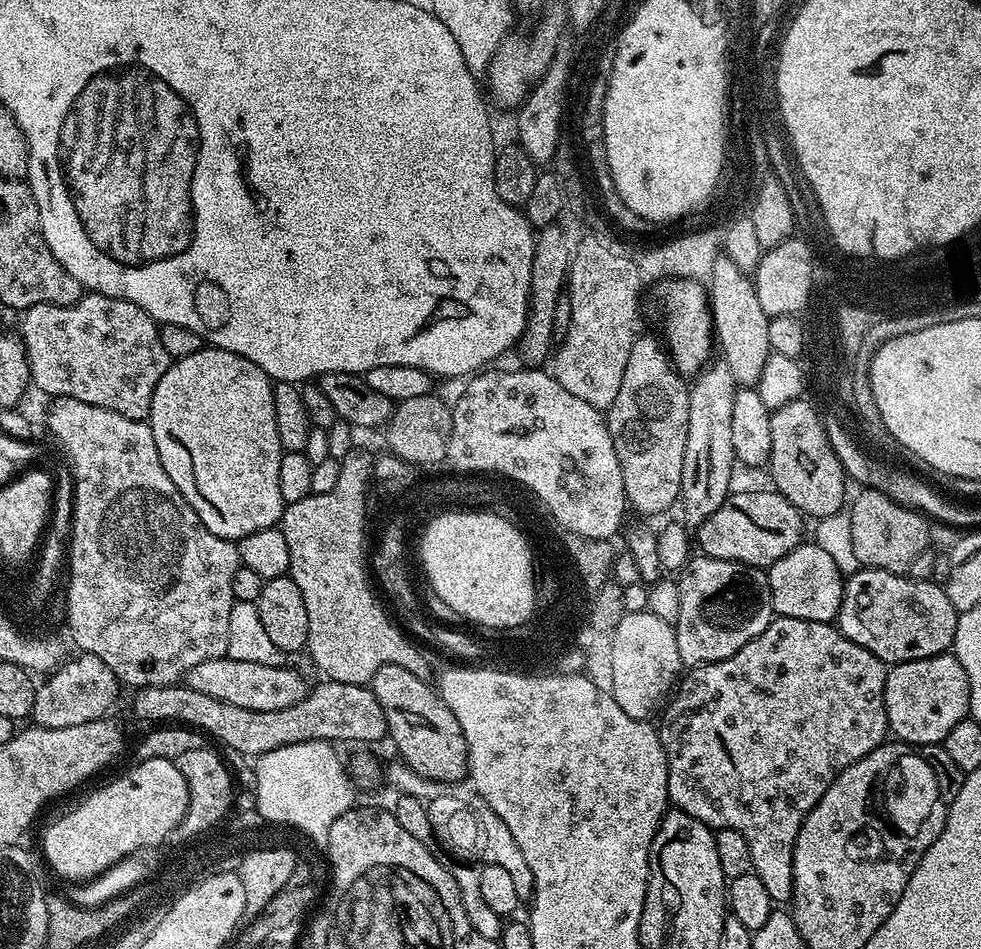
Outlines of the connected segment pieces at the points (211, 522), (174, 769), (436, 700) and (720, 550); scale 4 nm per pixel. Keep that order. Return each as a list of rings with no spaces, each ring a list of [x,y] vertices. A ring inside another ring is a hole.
[[[201,346],[186,358],[172,360],[154,390],[150,423],[158,458],[202,526],[223,540],[239,542],[254,530],[277,527],[284,517],[286,505],[278,490],[278,462],[284,452],[278,442],[278,426],[274,426],[273,387],[273,380],[254,362],[230,350]]]
[[[150,758],[133,765],[125,776],[90,793],[77,808],[58,817],[45,830],[44,856],[49,866],[68,882],[92,880],[133,852],[155,849],[182,822],[188,809],[188,791],[178,766],[166,758]]]
[[[382,666],[378,674],[370,681],[374,698],[386,714],[388,736],[394,747],[400,751],[399,759],[428,780],[440,781],[445,786],[452,786],[455,780],[464,780],[468,774],[468,747],[458,726],[458,718],[446,706],[439,691],[431,688],[428,680],[402,670],[402,666]]]
[[[769,490],[769,492],[736,492],[733,491],[722,502],[722,506],[718,506],[718,510],[714,514],[710,514],[710,518],[706,518],[706,522],[702,522],[695,529],[694,540],[698,545],[699,551],[710,558],[722,558],[723,560],[733,560],[739,564],[749,564],[755,568],[763,568],[765,570],[771,568],[774,562],[778,562],[778,558],[782,558],[786,554],[790,554],[790,550],[794,550],[805,539],[804,536],[805,517],[786,499],[781,492]]]

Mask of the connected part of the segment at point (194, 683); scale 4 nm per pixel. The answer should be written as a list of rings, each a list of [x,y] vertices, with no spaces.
[[[227,655],[198,662],[198,666],[194,666],[185,674],[183,683],[199,690],[201,694],[210,694],[210,698],[218,698],[218,702],[230,702],[230,706],[242,706],[242,710],[265,712],[286,710],[286,706],[302,702],[302,698],[310,691],[310,684],[304,680],[305,673],[292,666],[262,666],[260,662],[238,662]]]

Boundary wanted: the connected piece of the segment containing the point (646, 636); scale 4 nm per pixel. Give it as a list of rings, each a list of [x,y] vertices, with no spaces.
[[[650,611],[627,612],[611,632],[611,662],[613,667],[614,688],[612,696],[626,714],[635,720],[648,720],[652,714],[661,709],[673,686],[677,683],[683,669],[681,655],[678,653],[675,627],[658,618]]]

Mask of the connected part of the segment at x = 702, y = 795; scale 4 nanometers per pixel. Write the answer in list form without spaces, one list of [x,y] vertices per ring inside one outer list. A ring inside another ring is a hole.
[[[776,616],[770,622],[770,626],[766,626],[766,630],[758,634],[758,638],[746,642],[746,646],[742,646],[738,654],[713,664],[693,667],[689,672],[692,673],[679,681],[674,695],[663,709],[664,717],[661,718],[660,724],[658,723],[660,741],[668,759],[668,798],[671,807],[690,814],[690,818],[698,818],[698,822],[707,824],[713,830],[718,828],[738,830],[738,834],[746,838],[746,846],[750,846],[752,871],[758,878],[762,878],[762,886],[766,886],[766,894],[770,894],[773,905],[787,905],[791,901],[794,890],[794,846],[806,814],[810,814],[810,810],[818,806],[822,794],[826,794],[826,790],[843,768],[858,762],[858,758],[870,754],[870,750],[885,743],[889,735],[884,705],[884,687],[888,668],[877,656],[870,654],[870,650],[858,646],[858,642],[850,642],[850,638],[841,634],[835,623],[810,622],[806,618]]]

